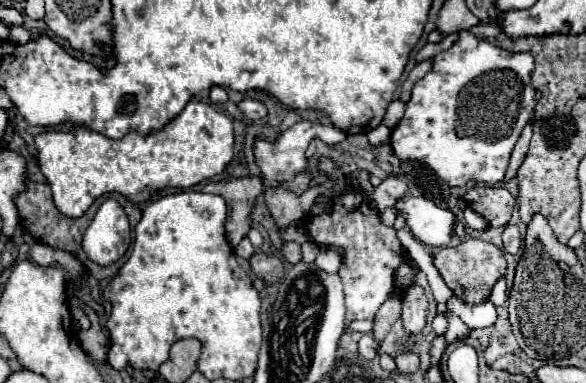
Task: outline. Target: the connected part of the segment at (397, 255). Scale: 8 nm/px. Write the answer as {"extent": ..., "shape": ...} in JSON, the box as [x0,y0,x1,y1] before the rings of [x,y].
{"extent":[306,190,406,320],"shape":[[[348,190],[336,198],[320,196],[316,200],[330,202],[332,212],[308,220],[306,222],[308,232],[312,234],[316,244],[336,244],[346,250],[346,258],[342,260],[342,266],[338,270],[344,284],[346,318],[348,320],[374,318],[382,302],[394,292],[394,274],[406,258],[404,248],[396,236],[396,230],[384,226],[378,212],[372,210],[368,200],[364,200],[364,196],[358,192]]]}

